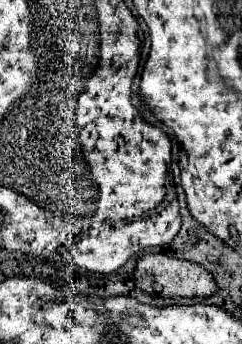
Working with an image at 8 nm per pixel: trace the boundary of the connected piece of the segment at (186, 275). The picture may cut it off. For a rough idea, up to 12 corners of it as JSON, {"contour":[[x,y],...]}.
{"contour":[[142,255],[134,281],[146,295],[210,297],[198,263]]}

